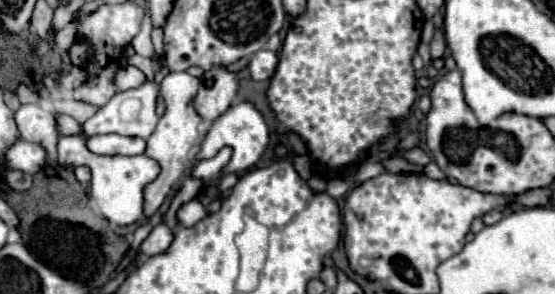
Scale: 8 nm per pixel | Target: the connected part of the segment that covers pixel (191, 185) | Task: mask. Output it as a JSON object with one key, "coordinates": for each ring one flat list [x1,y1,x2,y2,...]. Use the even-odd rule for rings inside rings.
{"coordinates":[[185,178,181,182,181,188,177,190,177,194,173,196,173,202,171,202,171,208,169,208,167,216,165,216,165,222,171,224,171,226,177,226,175,214,179,210,179,206,185,204,185,202,189,202,189,200,193,200,193,198,197,198,197,194,201,192,201,188,203,188,203,182,199,182,195,178]]}

